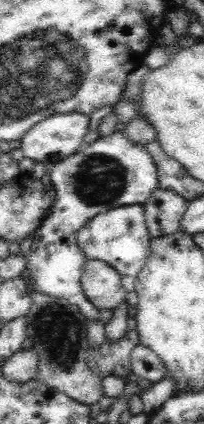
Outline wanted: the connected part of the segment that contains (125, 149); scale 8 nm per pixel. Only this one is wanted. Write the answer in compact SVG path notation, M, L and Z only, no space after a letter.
M115 131L111 135L99 137L84 150L44 165L43 170L51 177L51 187L55 190L57 199L50 214L34 233L26 269L39 293L62 297L76 305L87 321L103 323L101 312L83 294L79 283L86 259L75 243L75 233L97 213L126 205L143 205L158 188L153 158L144 145L131 144L127 136L123 136L123 131Z

